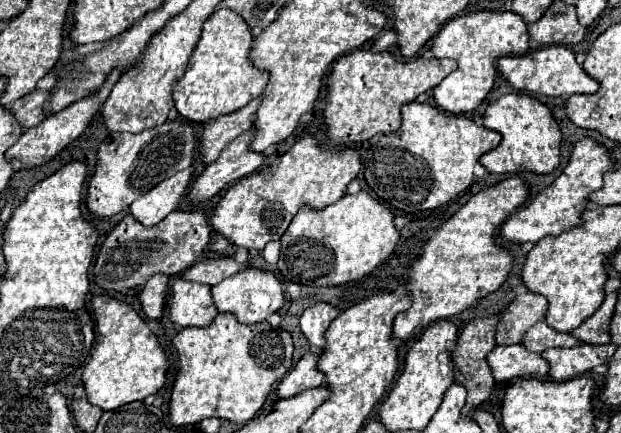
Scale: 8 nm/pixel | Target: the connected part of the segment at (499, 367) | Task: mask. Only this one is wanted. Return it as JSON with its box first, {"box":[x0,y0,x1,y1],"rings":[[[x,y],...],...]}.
{"box":[488,344,550,382],"rings":[[[524,344],[496,346],[488,354],[488,362],[498,382],[512,380],[512,378],[524,378],[524,376],[544,378],[550,370],[548,362],[540,354],[530,352]]]}

